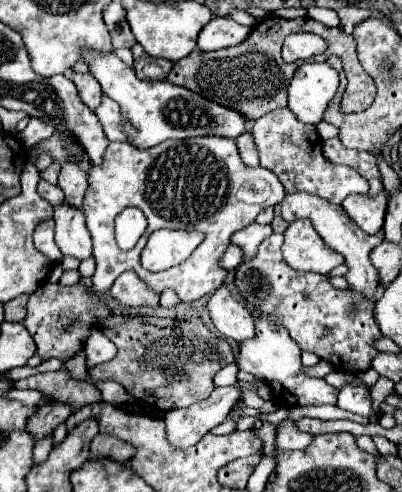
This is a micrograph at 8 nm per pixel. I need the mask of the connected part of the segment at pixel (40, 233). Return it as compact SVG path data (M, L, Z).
M41 220L33 232L33 242L35 242L35 248L45 254L51 262L59 264L63 260L63 254L59 252L59 248L55 246L53 242L53 234L55 234L55 220Z

